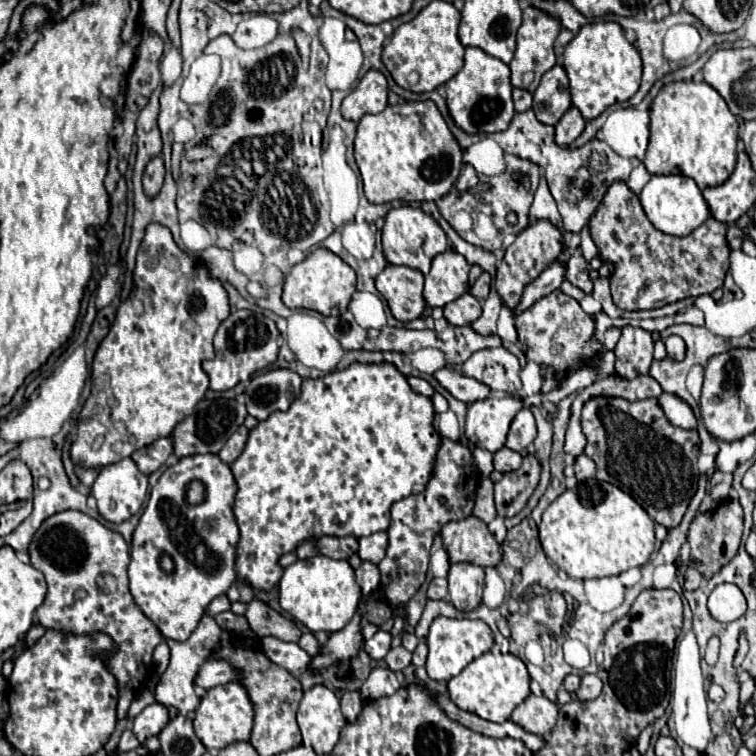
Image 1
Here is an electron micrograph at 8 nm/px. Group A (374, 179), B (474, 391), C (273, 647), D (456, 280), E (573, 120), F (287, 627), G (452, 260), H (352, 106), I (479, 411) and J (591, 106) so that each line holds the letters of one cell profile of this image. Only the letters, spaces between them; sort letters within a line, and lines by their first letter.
A
B
C
D G
E
F
H
I
J

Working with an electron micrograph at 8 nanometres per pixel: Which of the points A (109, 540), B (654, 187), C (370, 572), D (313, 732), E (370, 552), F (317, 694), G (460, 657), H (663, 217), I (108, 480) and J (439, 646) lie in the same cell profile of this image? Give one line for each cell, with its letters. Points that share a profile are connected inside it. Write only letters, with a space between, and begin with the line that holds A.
A
B H
C
D F
E
G J
I

